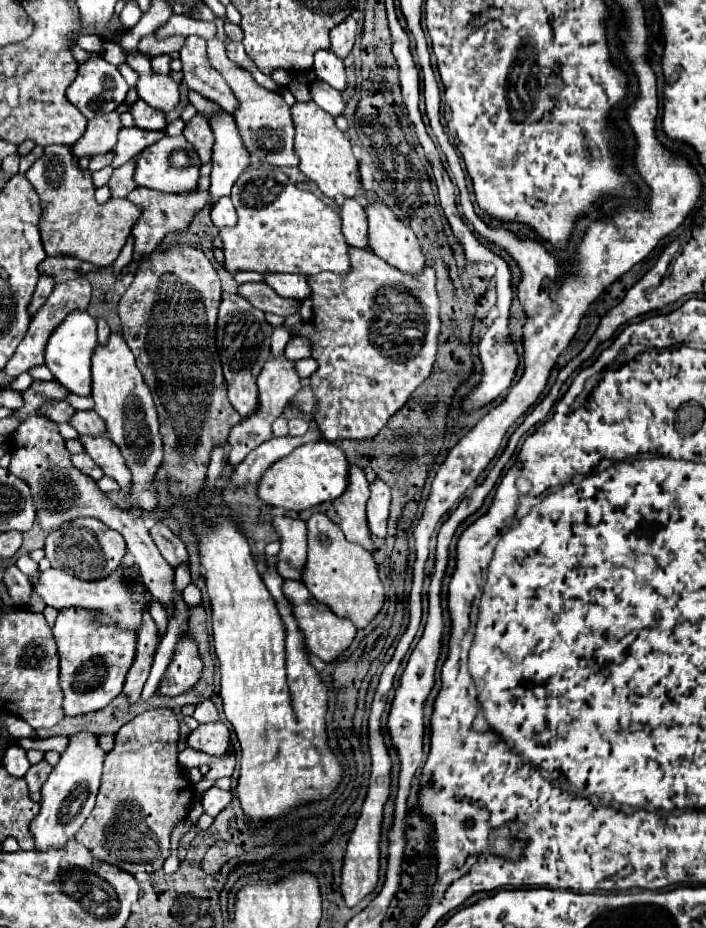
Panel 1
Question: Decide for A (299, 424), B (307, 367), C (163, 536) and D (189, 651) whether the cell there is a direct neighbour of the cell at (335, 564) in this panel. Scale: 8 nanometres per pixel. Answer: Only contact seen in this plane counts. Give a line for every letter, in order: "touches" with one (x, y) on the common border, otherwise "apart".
A: apart
B: apart
C: apart
D: apart

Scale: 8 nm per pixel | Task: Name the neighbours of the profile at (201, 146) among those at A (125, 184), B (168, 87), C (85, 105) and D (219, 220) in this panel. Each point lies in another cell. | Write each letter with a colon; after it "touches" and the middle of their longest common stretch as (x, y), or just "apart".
A: apart
B: apart
C: apart
D: apart

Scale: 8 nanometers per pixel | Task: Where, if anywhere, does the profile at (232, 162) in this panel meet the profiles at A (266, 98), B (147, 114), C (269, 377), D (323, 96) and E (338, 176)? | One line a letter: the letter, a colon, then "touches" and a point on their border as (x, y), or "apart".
A: touches (240, 137)
B: apart
C: apart
D: apart
E: apart

